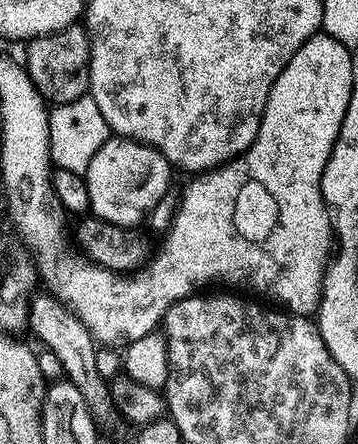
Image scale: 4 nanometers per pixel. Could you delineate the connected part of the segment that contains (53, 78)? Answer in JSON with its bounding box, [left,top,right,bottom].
[22,25,90,105]

